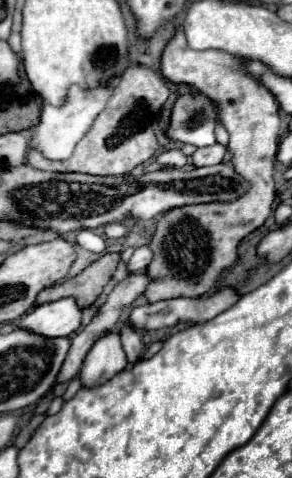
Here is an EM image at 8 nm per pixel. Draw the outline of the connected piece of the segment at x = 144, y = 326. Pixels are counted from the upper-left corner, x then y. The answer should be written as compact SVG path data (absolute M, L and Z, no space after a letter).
M227 288L207 298L173 298L155 304L135 306L127 324L135 330L159 330L177 322L207 322L225 312L239 300L237 292Z

